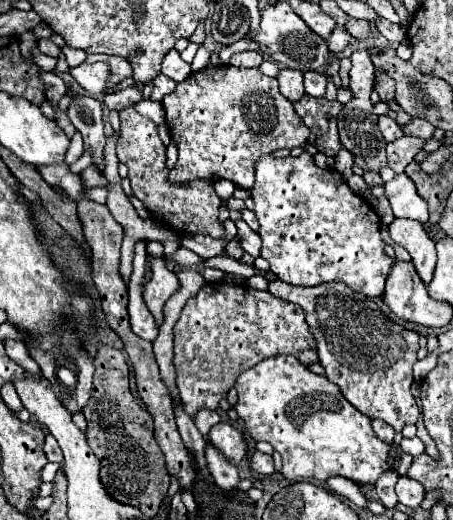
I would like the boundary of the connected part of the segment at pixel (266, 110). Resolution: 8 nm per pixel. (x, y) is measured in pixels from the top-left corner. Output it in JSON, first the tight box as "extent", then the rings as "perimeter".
{"extent":[163,67,309,189],"perimeter":[[[205,67],[177,83],[175,91],[163,97],[163,107],[179,149],[179,159],[169,171],[173,185],[193,179],[229,179],[237,187],[249,189],[259,157],[277,149],[303,147],[309,137],[309,129],[295,113],[293,103],[281,95],[277,79],[263,75],[257,67]]]}

